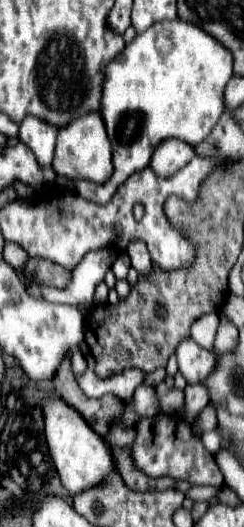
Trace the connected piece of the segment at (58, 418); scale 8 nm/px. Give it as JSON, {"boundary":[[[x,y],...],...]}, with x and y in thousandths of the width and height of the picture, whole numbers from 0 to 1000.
{"boundary":[[[193,755],[193,763],[176,763],[176,786],[193,797],[184,824],[209,869],[225,877],[258,922],[283,930],[291,941],[439,915],[439,907],[480,896],[455,850],[439,846],[422,827],[406,827],[307,774],[291,774],[258,759]]]}

